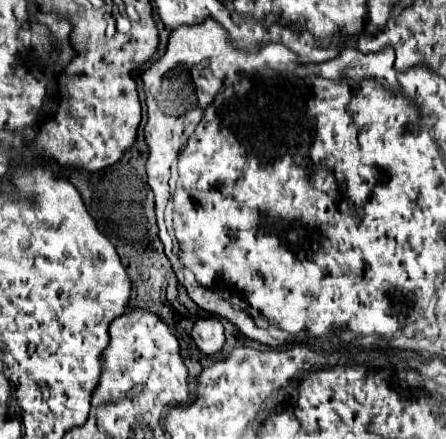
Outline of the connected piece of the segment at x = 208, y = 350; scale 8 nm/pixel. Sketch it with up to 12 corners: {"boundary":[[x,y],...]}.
{"boundary":[[215,317],[199,319],[191,331],[205,355],[223,349],[223,325]]}

